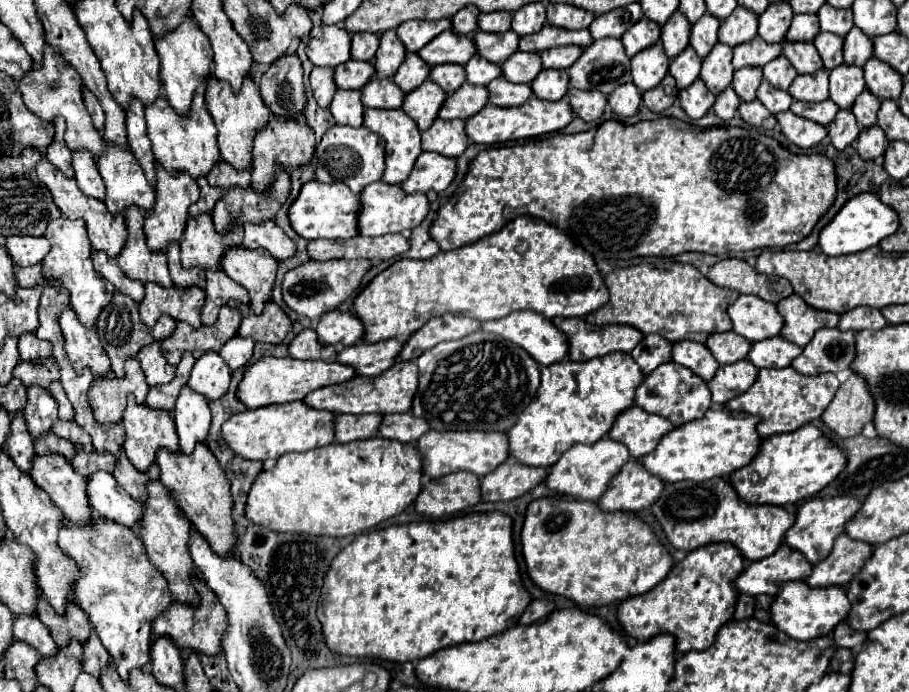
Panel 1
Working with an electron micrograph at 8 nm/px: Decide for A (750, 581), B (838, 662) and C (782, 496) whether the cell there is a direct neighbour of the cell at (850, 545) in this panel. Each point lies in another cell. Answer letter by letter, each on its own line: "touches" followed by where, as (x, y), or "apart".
A: touches (809, 573)
B: apart
C: apart

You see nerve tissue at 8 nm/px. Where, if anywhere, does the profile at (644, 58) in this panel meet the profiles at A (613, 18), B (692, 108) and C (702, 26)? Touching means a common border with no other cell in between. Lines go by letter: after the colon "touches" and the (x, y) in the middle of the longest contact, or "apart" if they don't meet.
A: apart
B: apart
C: apart

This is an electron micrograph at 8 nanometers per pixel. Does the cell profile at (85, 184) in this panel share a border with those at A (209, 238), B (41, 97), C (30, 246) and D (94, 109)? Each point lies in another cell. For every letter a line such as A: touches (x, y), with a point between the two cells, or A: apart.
A: apart
B: touches (84, 150)
C: apart
D: apart

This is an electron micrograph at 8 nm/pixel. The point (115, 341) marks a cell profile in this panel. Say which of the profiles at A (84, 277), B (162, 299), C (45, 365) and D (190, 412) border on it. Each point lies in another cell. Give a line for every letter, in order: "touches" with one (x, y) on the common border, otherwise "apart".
A: touches (104, 307)
B: touches (156, 320)
C: apart
D: apart

